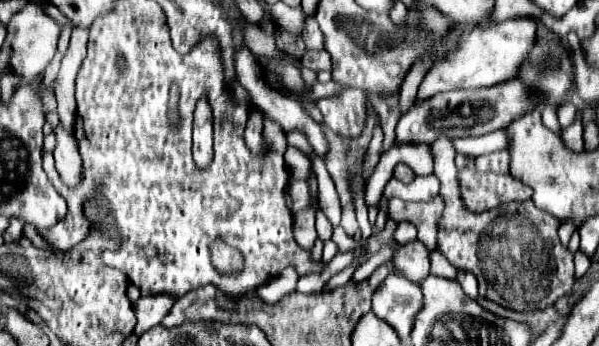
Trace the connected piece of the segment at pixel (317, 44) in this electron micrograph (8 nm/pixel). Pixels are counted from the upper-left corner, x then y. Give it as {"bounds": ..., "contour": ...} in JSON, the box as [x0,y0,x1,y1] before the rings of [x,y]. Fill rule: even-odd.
{"bounds":[301,18,325,50],"contour":[[[307,18],[307,24],[311,24],[311,26],[309,26],[309,30],[305,32],[305,36],[301,36],[301,38],[303,38],[303,42],[305,42],[305,46],[307,46],[307,48],[311,48],[311,50],[325,50],[323,34],[321,34],[321,30],[319,30],[317,22],[315,22],[313,18]]]}

